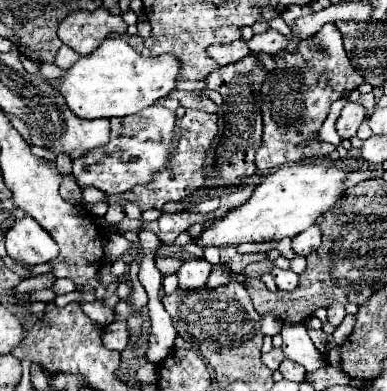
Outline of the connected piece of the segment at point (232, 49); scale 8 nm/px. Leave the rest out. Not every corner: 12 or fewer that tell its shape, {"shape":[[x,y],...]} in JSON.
{"shape":[[245,40],[211,44],[209,56],[221,66],[249,54]]}

